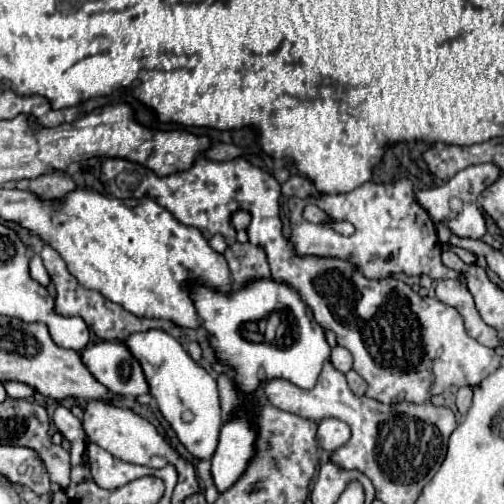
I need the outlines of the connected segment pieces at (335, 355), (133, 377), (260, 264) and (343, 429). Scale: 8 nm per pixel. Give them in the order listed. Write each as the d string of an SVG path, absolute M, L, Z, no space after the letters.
M335 346L335 348L331 350L331 362L333 362L333 366L335 366L339 372L343 372L343 374L347 374L347 372L351 370L351 366L353 366L351 352L349 352L347 348L341 348L341 346Z
M97 342L83 350L89 372L119 396L141 396L149 392L141 364L123 342Z
M235 242L227 246L225 260L229 264L235 284L245 284L245 280L253 280L253 276L269 276L265 250L259 246L253 246L251 242L245 242L245 244Z
M323 418L319 422L317 428L317 444L327 450L333 452L337 448L341 448L341 444L347 444L349 440L349 426L337 418Z

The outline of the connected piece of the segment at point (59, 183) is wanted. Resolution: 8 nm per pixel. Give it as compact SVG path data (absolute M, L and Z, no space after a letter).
M53 170L49 174L31 178L31 180L19 180L17 182L19 190L29 190L37 194L41 200L57 200L65 196L65 192L75 188L75 182L61 170Z

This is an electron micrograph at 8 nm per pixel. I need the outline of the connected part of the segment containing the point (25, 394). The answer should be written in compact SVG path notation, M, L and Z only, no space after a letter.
M5 382L5 390L7 390L7 396L13 396L13 398L31 398L35 392L33 388L21 382Z

